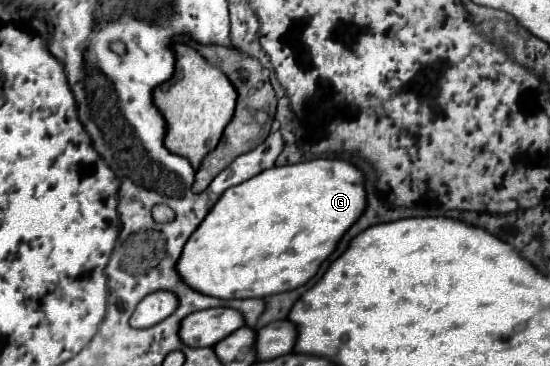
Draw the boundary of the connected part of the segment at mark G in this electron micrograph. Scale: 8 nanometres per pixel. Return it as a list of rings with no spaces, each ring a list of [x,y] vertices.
[[[312,159],[266,169],[222,193],[200,227],[186,241],[176,263],[176,273],[190,289],[218,299],[248,299],[250,293],[276,295],[302,287],[316,275],[322,261],[336,249],[336,243],[362,215],[364,207],[364,175],[344,159]]]

